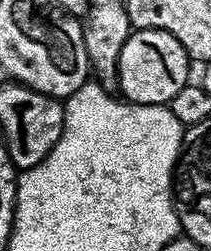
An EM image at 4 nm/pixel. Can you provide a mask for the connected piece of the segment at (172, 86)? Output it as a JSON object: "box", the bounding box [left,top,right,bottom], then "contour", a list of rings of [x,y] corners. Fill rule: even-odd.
{"box":[118,29,192,105],"contour":[[[134,29],[118,60],[118,84],[125,100],[135,105],[166,105],[191,80],[192,59],[176,35],[159,29]]]}

